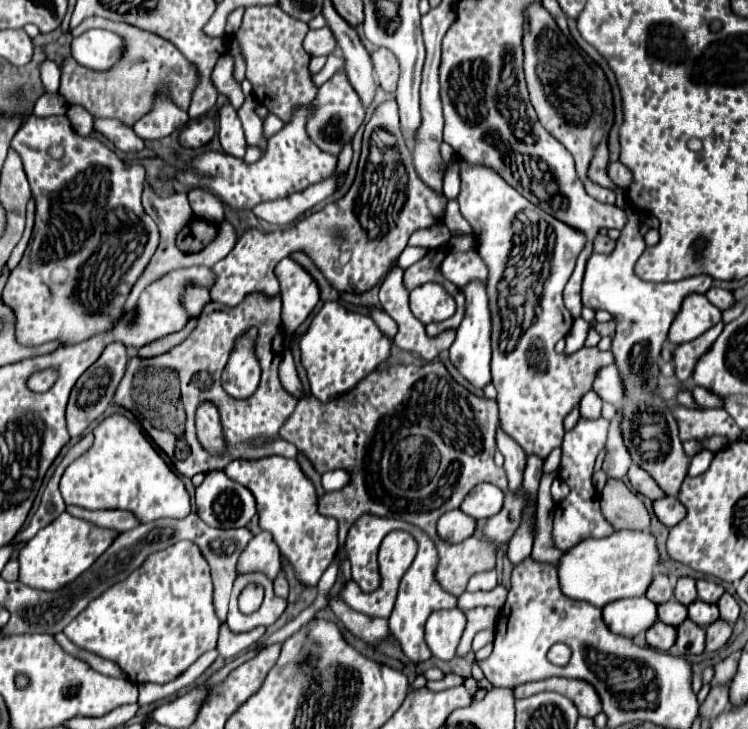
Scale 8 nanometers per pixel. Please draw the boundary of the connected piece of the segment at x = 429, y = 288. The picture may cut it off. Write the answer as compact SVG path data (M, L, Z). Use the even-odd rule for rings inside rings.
M425 283L411 291L411 311L421 323L445 321L455 313L455 301L445 287L435 283Z

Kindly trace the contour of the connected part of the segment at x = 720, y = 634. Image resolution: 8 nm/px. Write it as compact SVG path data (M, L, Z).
M715 621L713 625L707 627L707 649L709 653L717 651L719 647L723 647L731 637L731 625L725 623L725 621Z

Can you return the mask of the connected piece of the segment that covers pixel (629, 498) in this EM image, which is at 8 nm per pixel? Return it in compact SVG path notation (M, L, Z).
M607 481L605 489L601 491L601 513L615 531L649 529L649 513L643 501L635 493L631 493L623 481Z

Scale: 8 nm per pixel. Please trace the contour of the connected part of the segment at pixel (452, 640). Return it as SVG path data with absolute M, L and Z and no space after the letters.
M459 609L431 613L425 627L425 641L433 655L441 661L455 657L456 648L465 628L466 617Z

